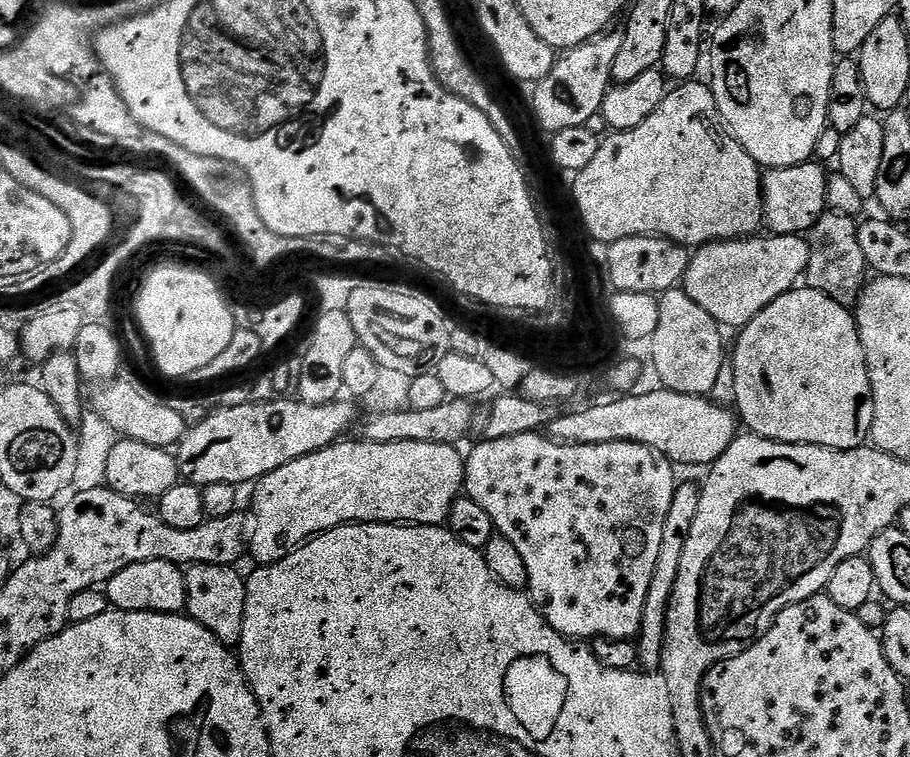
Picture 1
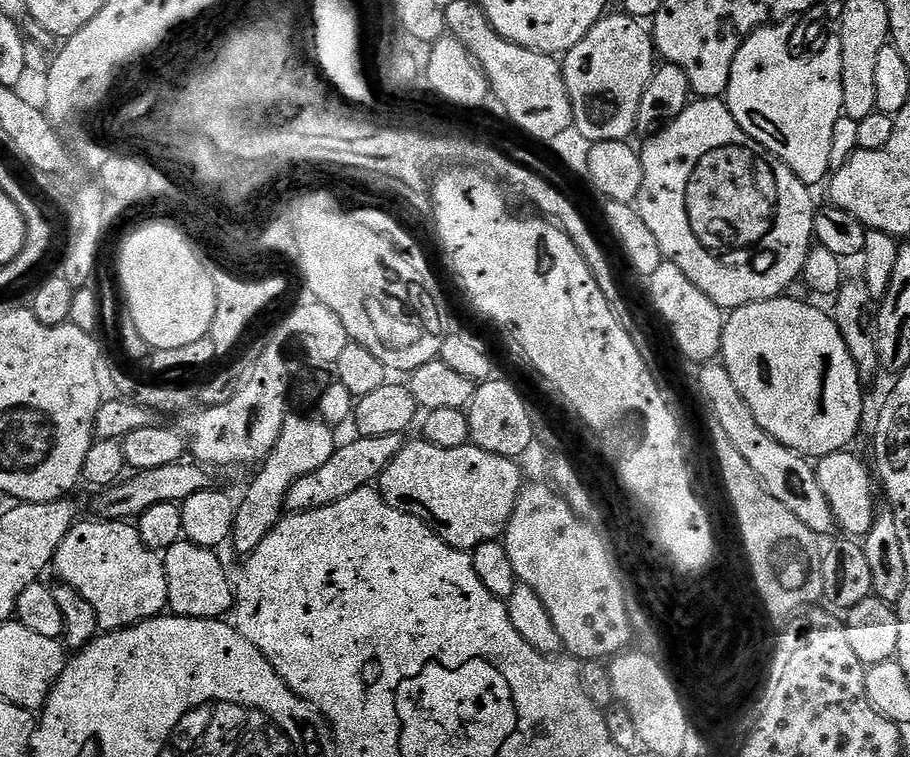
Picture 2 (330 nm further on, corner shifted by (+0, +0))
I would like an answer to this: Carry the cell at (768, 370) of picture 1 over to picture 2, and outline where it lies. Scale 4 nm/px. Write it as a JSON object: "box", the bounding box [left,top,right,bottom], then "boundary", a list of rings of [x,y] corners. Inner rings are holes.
{"box":[720,294,865,458],"boundary":[[[785,294],[774,300],[759,300],[735,309],[724,322],[720,356],[724,369],[728,371],[731,380],[734,381],[734,386],[738,386],[738,394],[742,394],[742,398],[746,398],[746,406],[750,406],[750,414],[754,414],[754,418],[758,418],[758,426],[762,426],[762,430],[766,430],[766,434],[770,434],[778,442],[782,442],[782,446],[799,452],[802,456],[819,458],[826,454],[845,451],[851,445],[848,443],[859,434],[860,423],[864,420],[865,389],[860,382],[858,366],[855,365],[854,358],[851,357],[833,317],[827,311],[824,313],[822,309],[815,308],[812,304],[803,304],[802,301],[791,300],[790,297],[791,295]]]}

